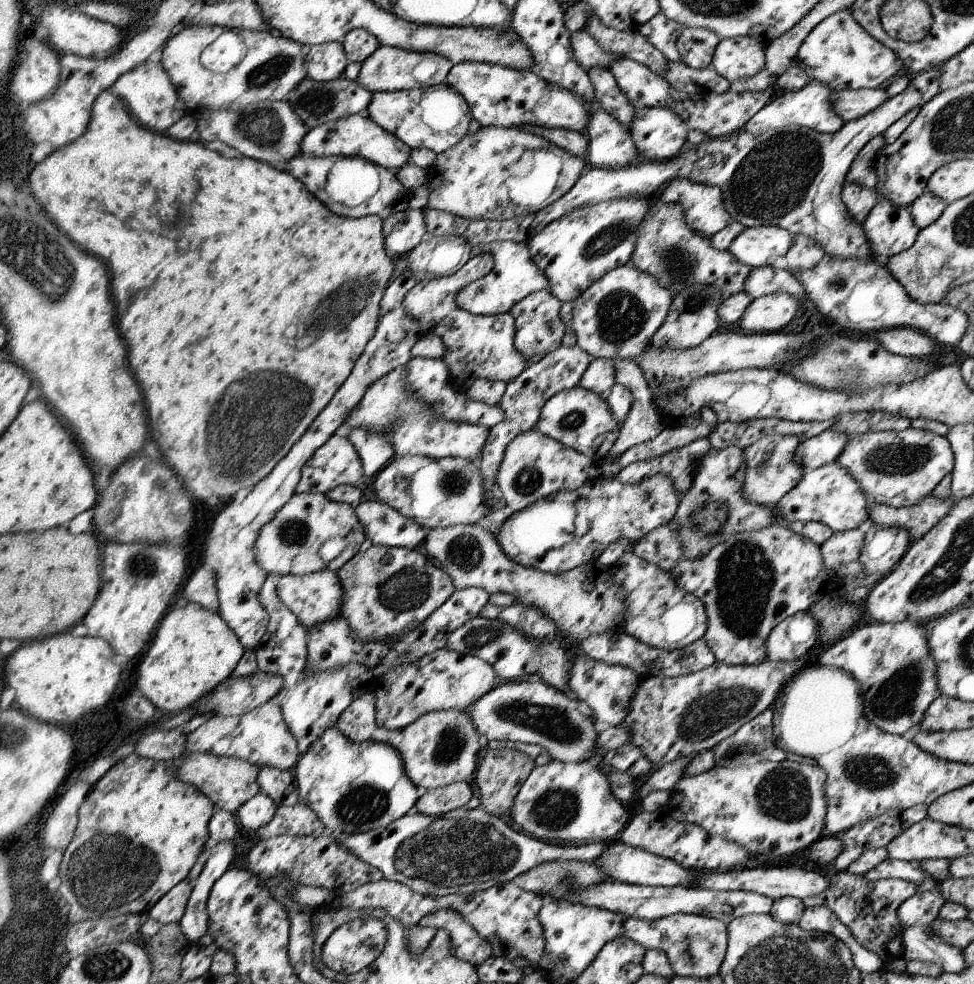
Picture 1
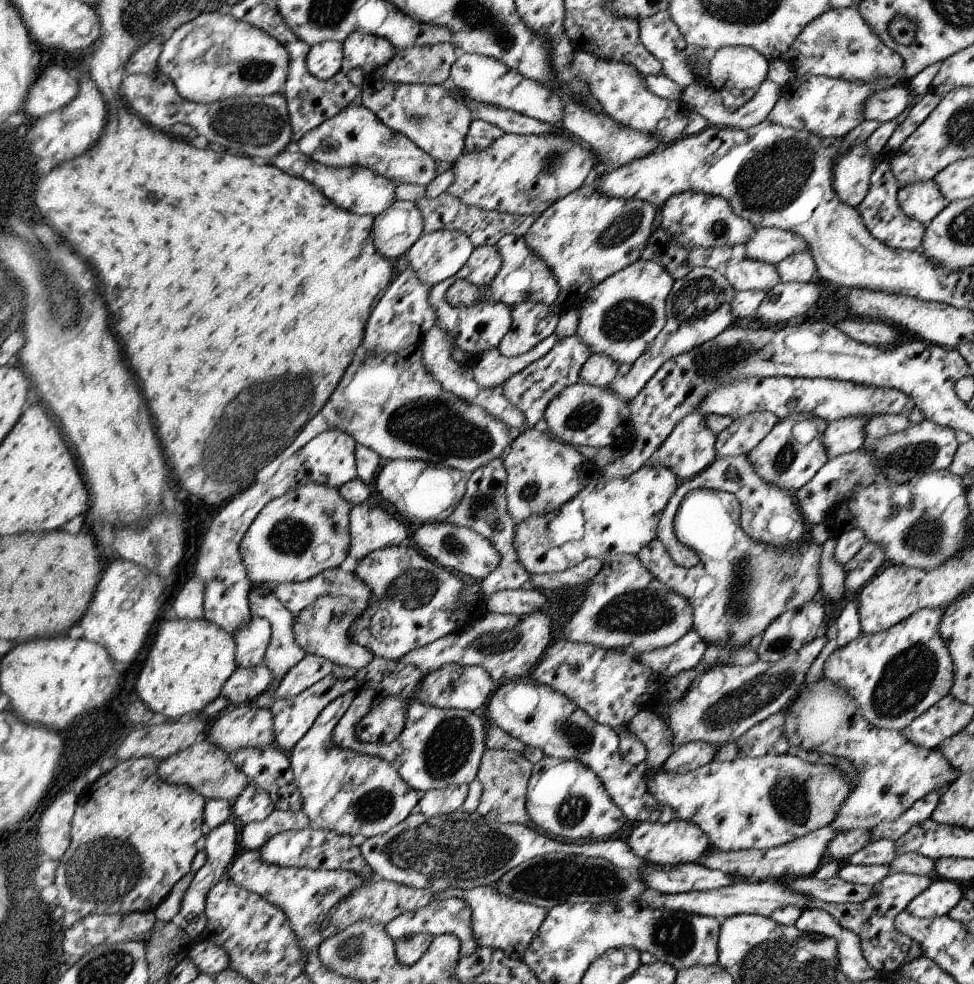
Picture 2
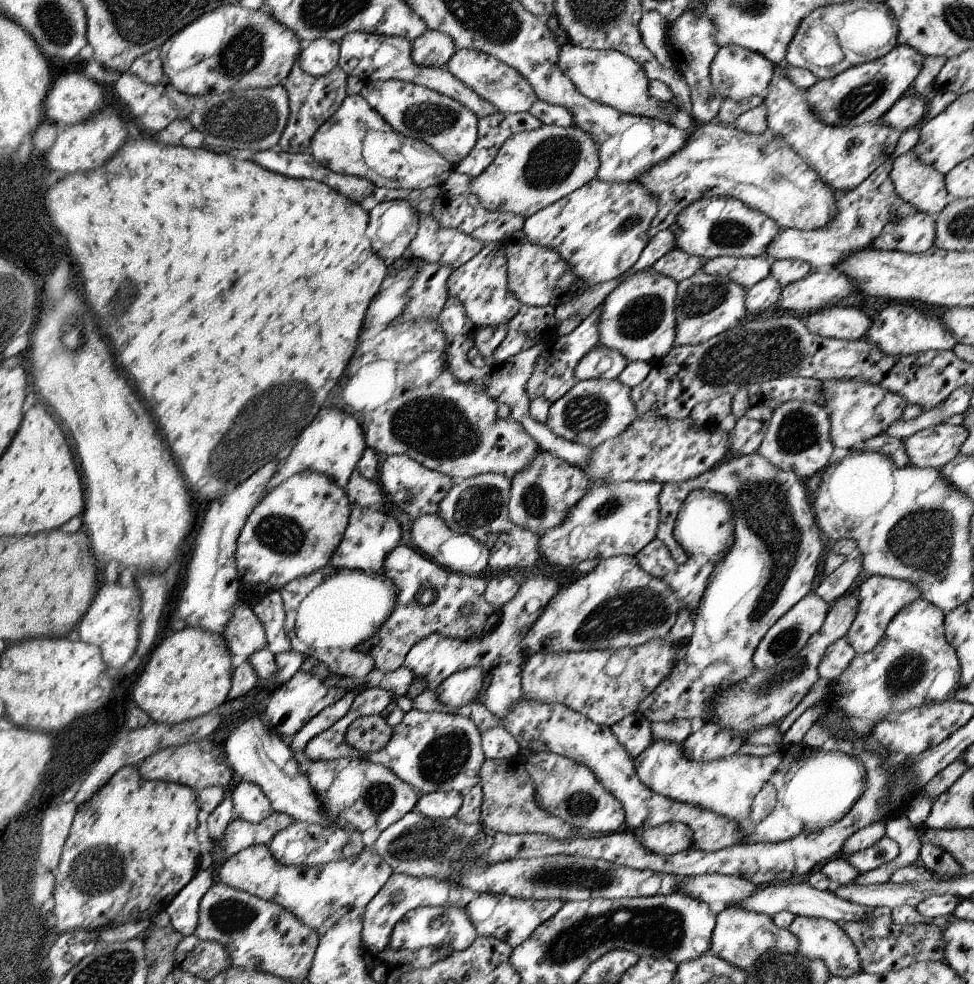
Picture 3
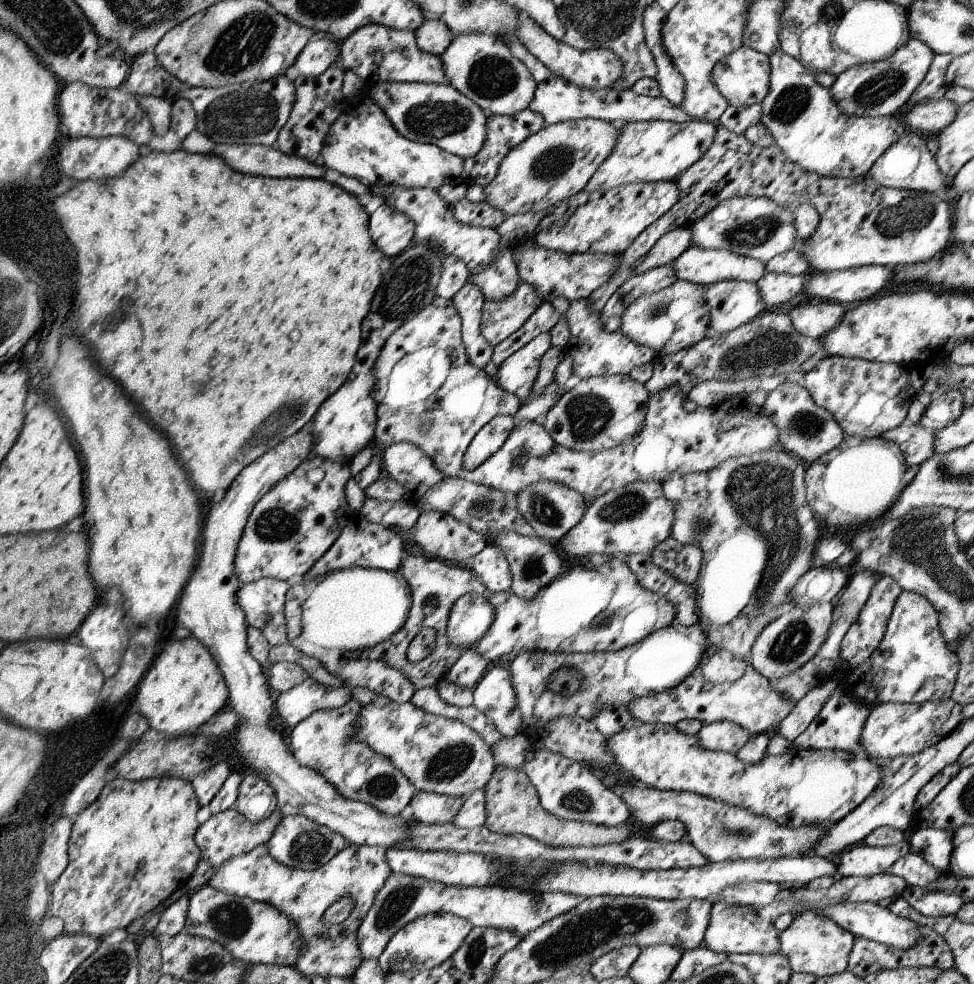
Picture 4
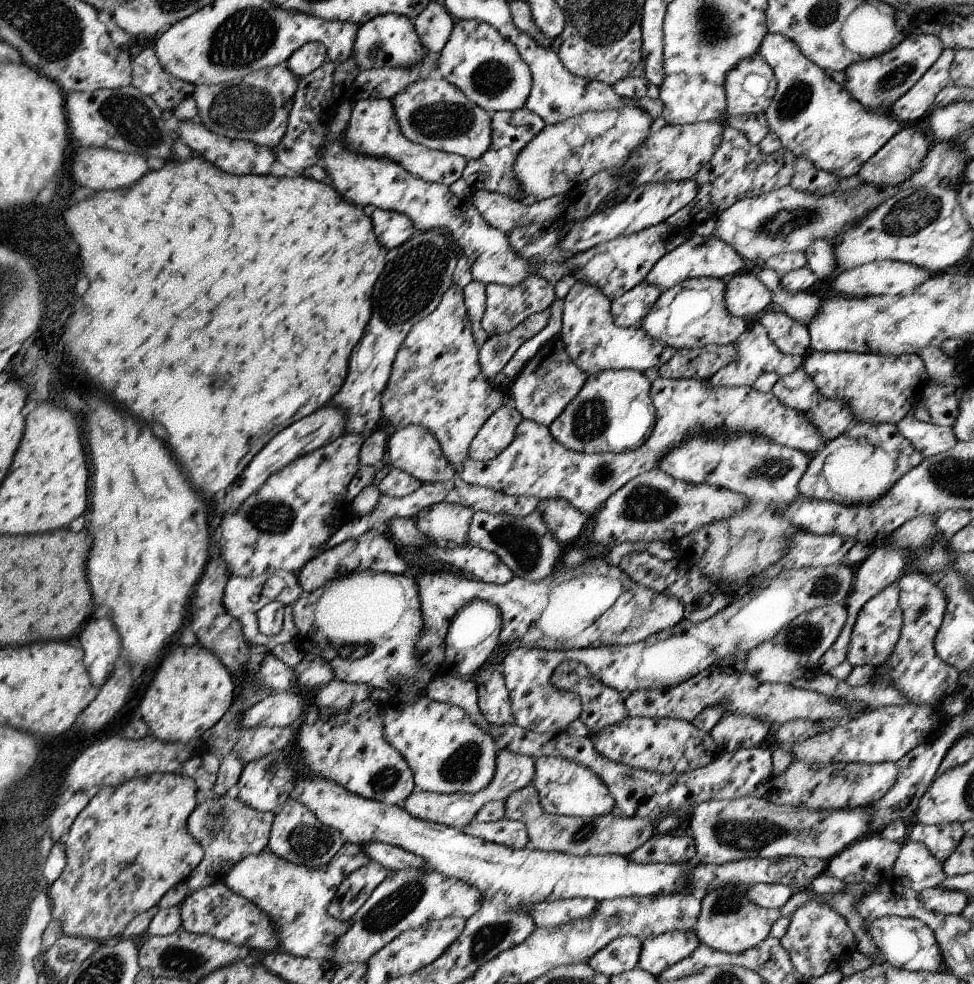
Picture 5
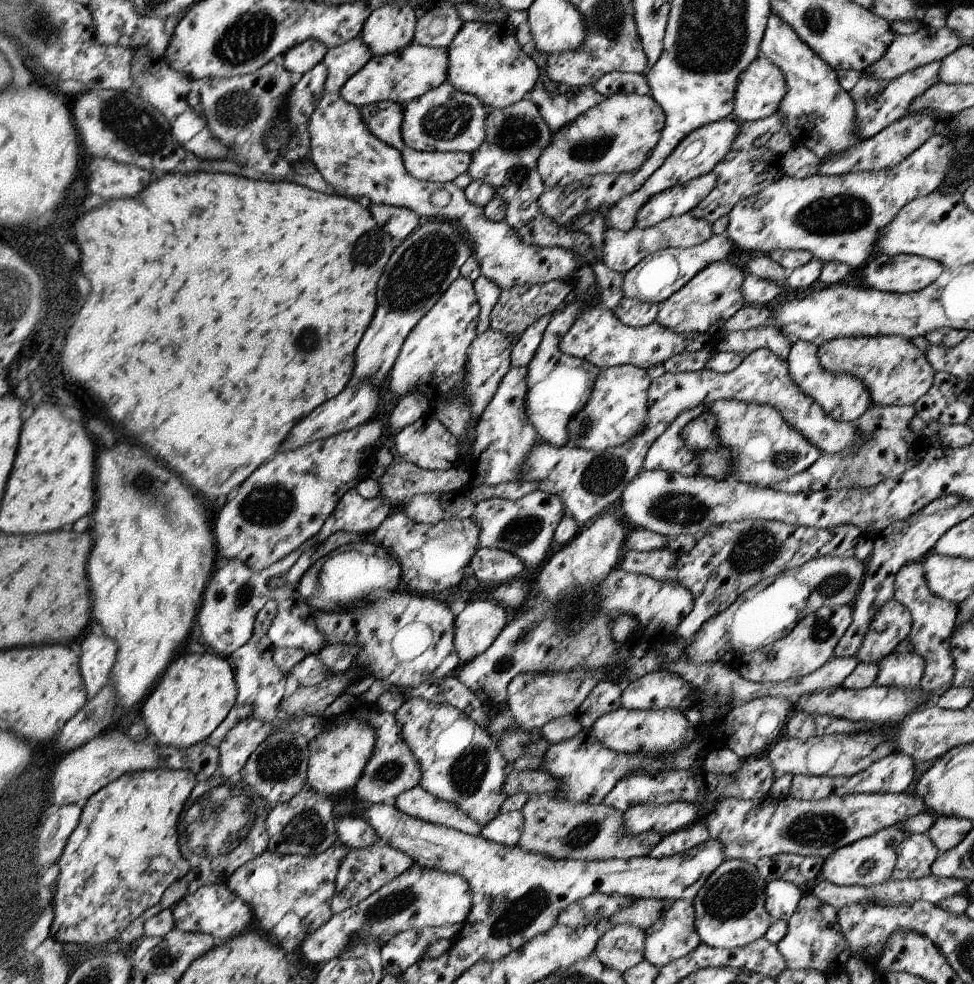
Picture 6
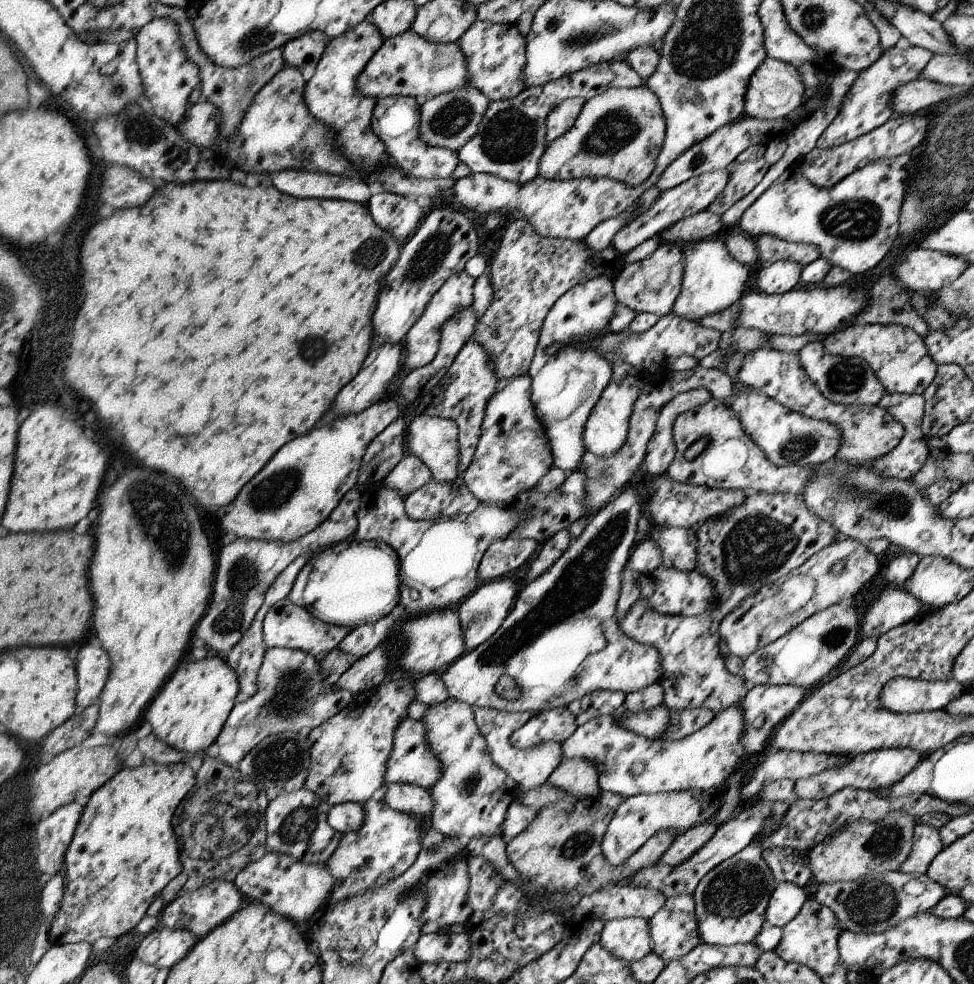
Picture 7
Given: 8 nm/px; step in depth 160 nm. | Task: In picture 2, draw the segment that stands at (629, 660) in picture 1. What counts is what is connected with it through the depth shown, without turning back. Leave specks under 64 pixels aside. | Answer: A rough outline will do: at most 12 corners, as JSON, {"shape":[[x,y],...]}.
{"shape":[[693,629],[671,646],[637,653],[657,676],[696,668],[705,641]]}

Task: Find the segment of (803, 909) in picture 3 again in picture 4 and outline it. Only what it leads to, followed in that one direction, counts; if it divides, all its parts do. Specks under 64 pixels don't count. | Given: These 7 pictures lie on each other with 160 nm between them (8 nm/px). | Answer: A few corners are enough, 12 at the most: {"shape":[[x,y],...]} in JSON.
{"shape":[[842,902],[817,914],[855,938],[906,952],[920,925],[884,903]]}

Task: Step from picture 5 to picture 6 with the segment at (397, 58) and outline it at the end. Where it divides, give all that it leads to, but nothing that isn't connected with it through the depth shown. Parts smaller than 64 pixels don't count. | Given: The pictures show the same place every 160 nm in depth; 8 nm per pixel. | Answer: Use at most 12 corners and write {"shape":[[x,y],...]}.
{"shape":[[411,3],[371,12],[361,32],[372,57],[406,48],[416,32]]}

